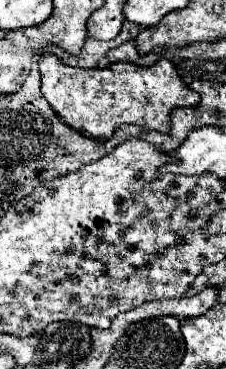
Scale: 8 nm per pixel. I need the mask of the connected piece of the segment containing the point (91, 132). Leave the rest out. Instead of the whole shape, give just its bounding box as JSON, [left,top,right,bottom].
[40,57,200,139]

